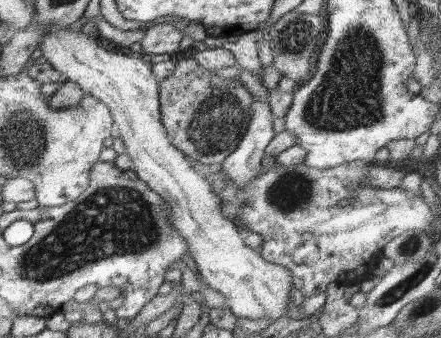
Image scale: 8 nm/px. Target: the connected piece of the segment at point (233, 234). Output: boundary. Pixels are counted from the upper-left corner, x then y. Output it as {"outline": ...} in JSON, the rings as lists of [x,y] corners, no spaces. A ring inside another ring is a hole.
{"outline":[[[70,26],[43,34],[40,50],[50,66],[62,73],[64,79],[78,83],[82,91],[98,98],[110,109],[115,128],[119,130],[119,137],[126,147],[123,163],[136,172],[150,189],[170,205],[172,225],[188,241],[189,254],[194,258],[205,284],[226,298],[224,307],[230,309],[230,312],[238,318],[250,318],[250,320],[264,318],[274,322],[282,316],[287,316],[288,304],[291,302],[290,290],[293,290],[290,269],[284,265],[268,262],[259,251],[244,243],[244,232],[222,214],[222,202],[213,191],[211,184],[192,168],[191,160],[173,145],[161,121],[159,80],[152,72],[150,63],[143,61],[137,55],[127,56],[109,51],[101,39],[92,37],[91,34],[84,34],[82,30],[70,30]]]}

